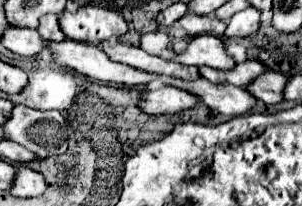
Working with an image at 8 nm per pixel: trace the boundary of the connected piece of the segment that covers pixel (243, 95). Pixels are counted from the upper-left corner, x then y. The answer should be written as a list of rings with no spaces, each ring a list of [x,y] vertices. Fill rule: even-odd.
[[[159,77],[159,79],[179,89],[195,93],[209,109],[215,109],[217,113],[227,115],[227,117],[243,115],[257,105],[257,99],[243,87],[213,85],[205,77],[199,77],[195,81],[181,81],[181,79],[171,79],[171,77]]]

